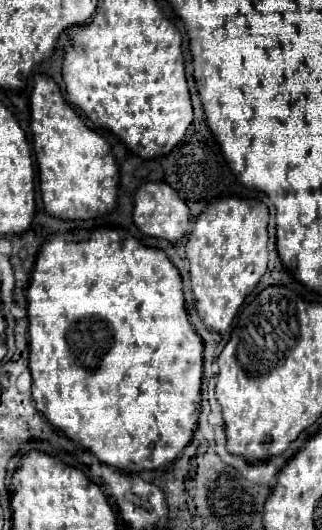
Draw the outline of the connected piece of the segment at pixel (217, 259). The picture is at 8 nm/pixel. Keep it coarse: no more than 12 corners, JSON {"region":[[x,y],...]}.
{"region":[[211,200],[185,244],[195,308],[225,332],[267,270],[263,202]]}

